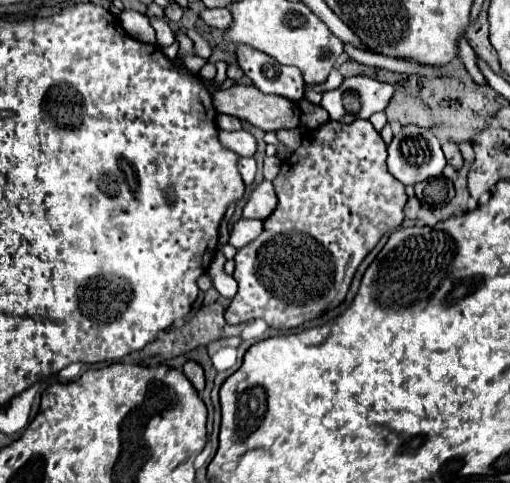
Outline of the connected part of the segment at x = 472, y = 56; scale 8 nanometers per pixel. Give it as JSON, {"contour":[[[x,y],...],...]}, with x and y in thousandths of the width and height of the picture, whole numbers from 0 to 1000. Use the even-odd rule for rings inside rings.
{"contour":[[[906,72],[902,85],[898,85],[898,114],[906,118],[906,126],[910,126],[922,159],[925,159],[933,172],[953,172],[953,164],[945,159],[945,151],[941,151],[941,143],[937,143],[937,135],[933,135],[933,110],[929,110],[929,101],[918,93],[918,85],[914,85],[910,72]]]}

